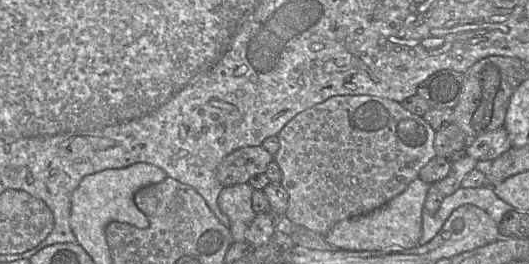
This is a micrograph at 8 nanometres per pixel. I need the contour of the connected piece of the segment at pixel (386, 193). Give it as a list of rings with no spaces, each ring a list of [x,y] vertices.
[[[336,95],[318,103],[294,116],[277,134],[279,149],[274,155],[274,161],[282,172],[282,180],[279,184],[288,193],[288,205],[285,216],[293,223],[304,226],[321,235],[325,235],[339,221],[369,213],[389,202],[402,193],[415,178],[420,170],[434,157],[434,139],[436,131],[422,118],[406,110],[399,102],[374,95]]]

